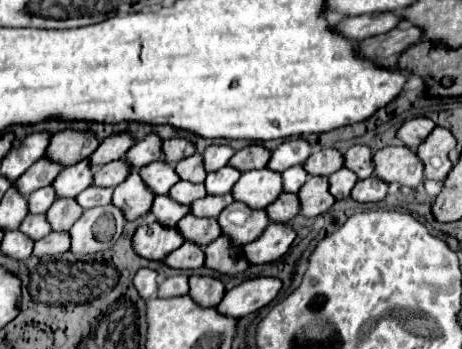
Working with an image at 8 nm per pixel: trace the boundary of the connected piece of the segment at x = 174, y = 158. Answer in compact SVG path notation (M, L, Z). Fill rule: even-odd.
M175 136L175 138L169 138L163 142L163 154L165 154L165 162L177 164L179 160L195 154L195 144L189 138Z

